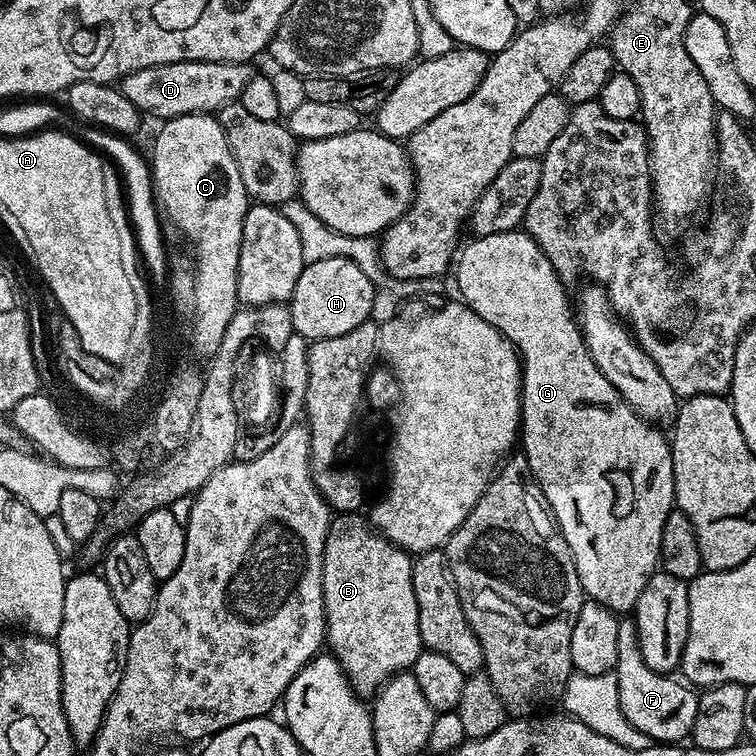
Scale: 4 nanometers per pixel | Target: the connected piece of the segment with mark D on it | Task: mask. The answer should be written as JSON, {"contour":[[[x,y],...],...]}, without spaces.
{"contour":[[[187,60],[170,62],[162,66],[150,66],[146,70],[134,70],[124,77],[122,90],[141,114],[148,113],[161,122],[191,112],[219,113],[226,105],[239,101],[246,82],[254,75],[251,63],[206,62]]]}

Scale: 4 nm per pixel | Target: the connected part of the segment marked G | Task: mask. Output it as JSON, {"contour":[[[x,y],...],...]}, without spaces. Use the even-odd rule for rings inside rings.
{"contour":[[[523,230],[503,232],[502,234],[490,234],[489,236],[477,236],[469,239],[468,248],[461,247],[458,259],[454,264],[456,272],[456,288],[460,291],[459,299],[468,305],[478,318],[490,322],[500,331],[507,340],[512,343],[522,357],[522,371],[520,374],[520,431],[519,439],[524,440],[522,455],[528,461],[530,470],[538,482],[538,486],[544,495],[544,501],[548,509],[552,511],[552,517],[564,535],[566,546],[570,546],[570,554],[574,558],[574,566],[578,570],[580,584],[584,588],[585,597],[593,604],[601,604],[617,614],[628,614],[633,611],[642,594],[646,590],[646,582],[650,582],[652,575],[658,571],[660,562],[660,547],[662,546],[662,526],[666,526],[666,518],[674,511],[676,495],[674,494],[674,466],[672,465],[672,445],[669,437],[659,432],[659,427],[653,426],[649,421],[639,416],[633,408],[626,403],[606,382],[606,374],[594,366],[594,358],[590,358],[588,347],[584,341],[584,335],[580,332],[579,323],[574,319],[574,308],[568,305],[568,296],[564,293],[565,281],[550,266],[546,254],[534,242],[534,238]]]}

